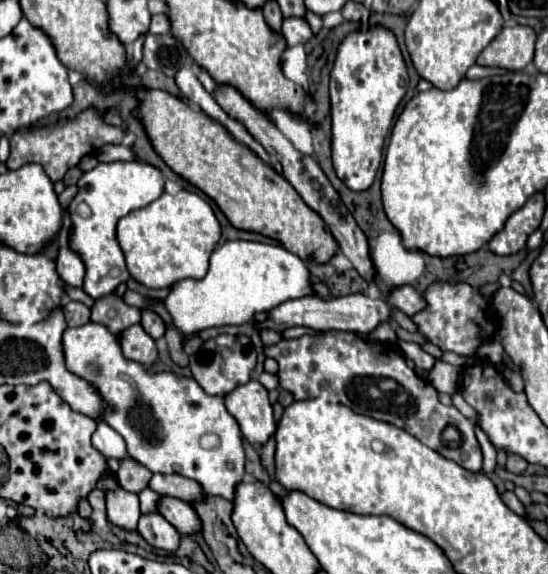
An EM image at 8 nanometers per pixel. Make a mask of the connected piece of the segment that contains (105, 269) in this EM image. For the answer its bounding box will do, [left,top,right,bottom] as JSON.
[70,160,164,298]

